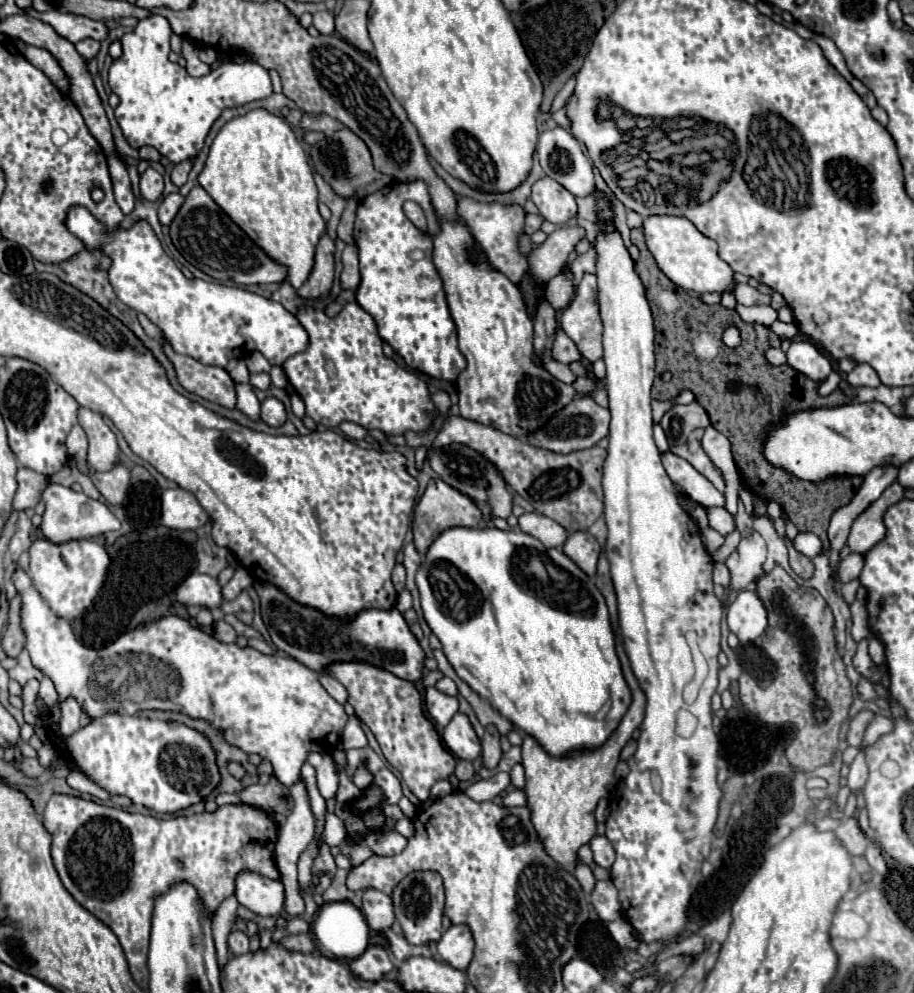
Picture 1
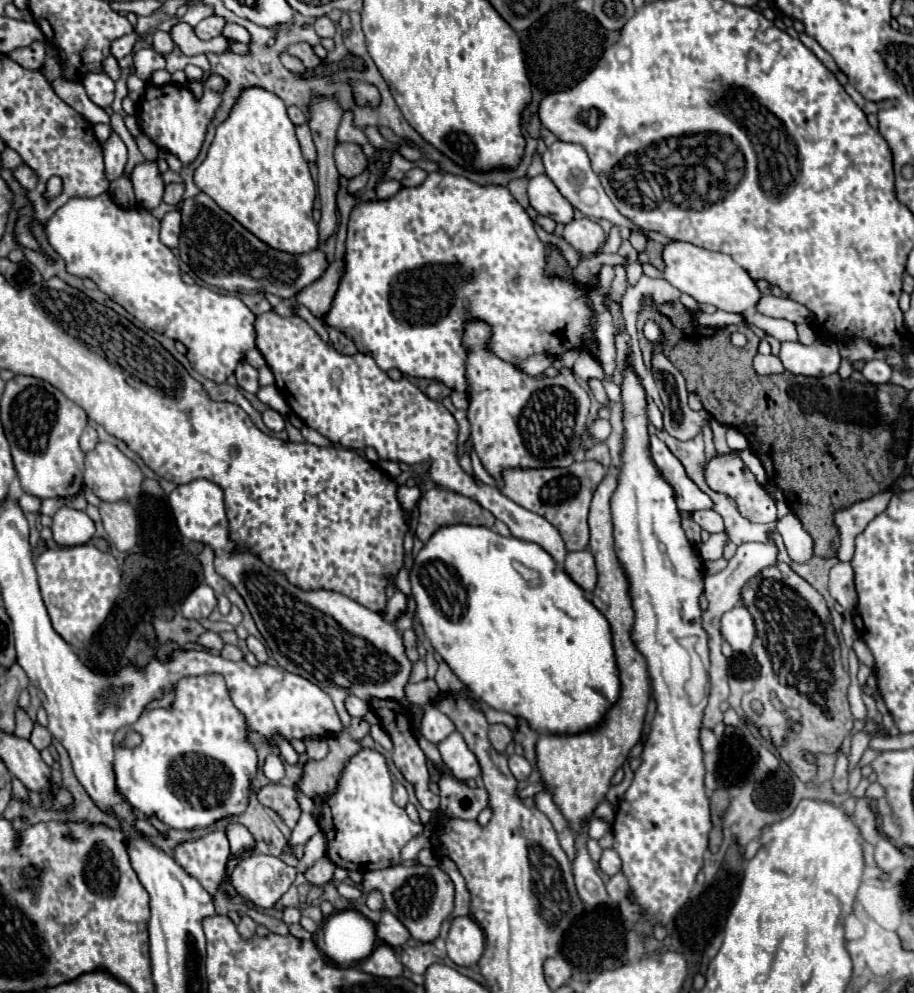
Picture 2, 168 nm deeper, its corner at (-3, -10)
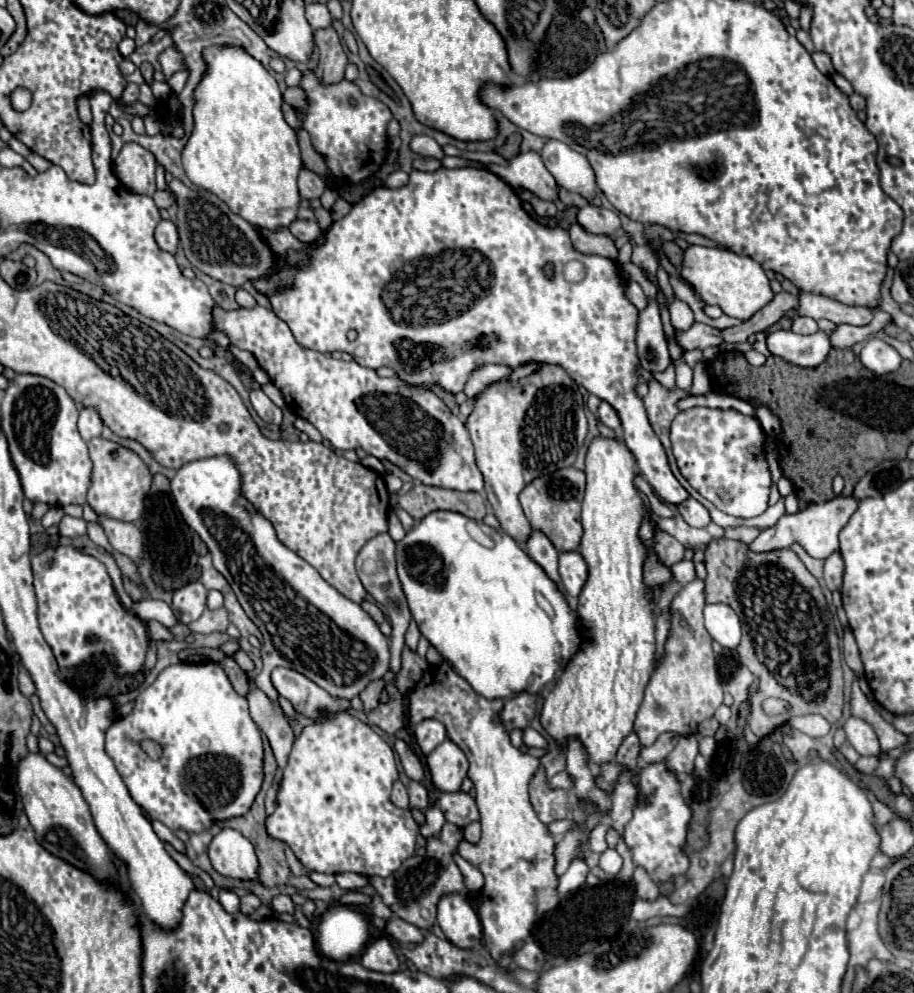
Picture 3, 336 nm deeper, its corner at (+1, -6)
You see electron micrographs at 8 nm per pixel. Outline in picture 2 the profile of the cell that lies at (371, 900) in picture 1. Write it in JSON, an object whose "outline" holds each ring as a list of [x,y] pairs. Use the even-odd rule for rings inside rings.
{"outline":[[[382,909],[380,923],[376,925],[376,935],[392,947],[402,947],[410,937],[408,929],[388,909]]]}

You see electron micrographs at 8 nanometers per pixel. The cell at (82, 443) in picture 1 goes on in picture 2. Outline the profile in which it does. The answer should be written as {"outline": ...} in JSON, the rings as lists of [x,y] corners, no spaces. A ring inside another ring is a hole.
{"outline":[[[88,425],[88,427],[84,429],[82,437],[80,437],[80,449],[82,449],[84,453],[88,453],[88,451],[92,451],[92,449],[96,447],[96,443],[98,443],[98,435],[96,435],[96,431]]]}

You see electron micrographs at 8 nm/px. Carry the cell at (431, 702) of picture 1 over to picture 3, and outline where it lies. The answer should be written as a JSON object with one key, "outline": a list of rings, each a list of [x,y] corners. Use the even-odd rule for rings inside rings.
{"outline":[[[426,719],[414,727],[414,737],[424,755],[428,755],[432,749],[436,749],[446,739],[446,729],[436,719]]]}

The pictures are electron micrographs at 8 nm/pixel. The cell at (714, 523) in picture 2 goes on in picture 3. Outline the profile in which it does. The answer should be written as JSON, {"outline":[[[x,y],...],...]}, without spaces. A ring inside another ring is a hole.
{"outline":[[[686,499],[676,507],[678,507],[678,513],[682,515],[682,519],[692,527],[706,527],[712,521],[708,509],[702,503],[698,503],[696,499]]]}

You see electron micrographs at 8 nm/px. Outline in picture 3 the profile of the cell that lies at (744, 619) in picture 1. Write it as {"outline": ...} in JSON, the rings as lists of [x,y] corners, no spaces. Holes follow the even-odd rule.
{"outline":[[[724,603],[706,605],[704,607],[704,623],[714,641],[718,641],[724,649],[736,649],[740,643],[740,619],[732,609]]]}

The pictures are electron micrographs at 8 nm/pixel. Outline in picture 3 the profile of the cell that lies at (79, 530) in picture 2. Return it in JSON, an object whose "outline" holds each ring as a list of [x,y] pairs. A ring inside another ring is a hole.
{"outline":[[[64,515],[64,519],[60,521],[60,535],[64,537],[80,537],[80,535],[86,535],[86,521],[84,519],[74,519],[74,517],[68,517]]]}

